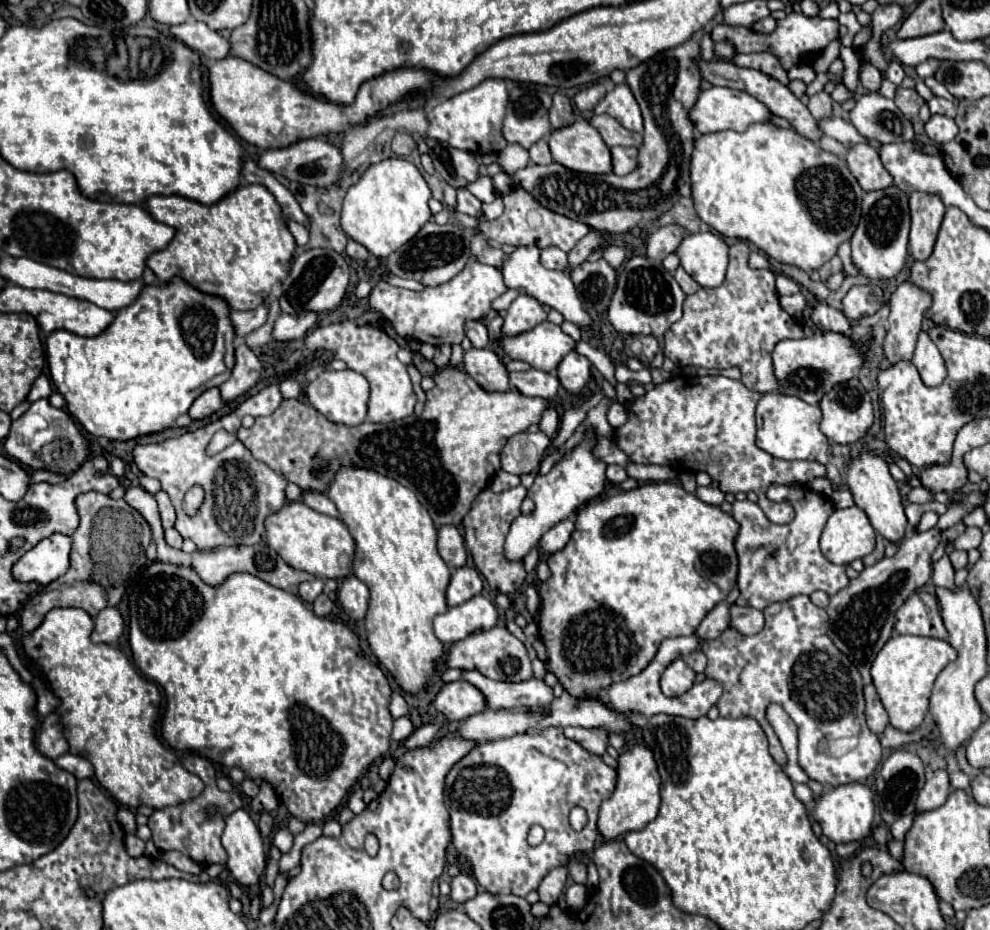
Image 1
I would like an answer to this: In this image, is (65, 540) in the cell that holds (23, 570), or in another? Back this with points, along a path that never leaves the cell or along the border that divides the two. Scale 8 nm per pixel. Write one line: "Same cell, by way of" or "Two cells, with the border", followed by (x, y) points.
Same cell, by way of (27, 572), (42, 562), (58, 557)

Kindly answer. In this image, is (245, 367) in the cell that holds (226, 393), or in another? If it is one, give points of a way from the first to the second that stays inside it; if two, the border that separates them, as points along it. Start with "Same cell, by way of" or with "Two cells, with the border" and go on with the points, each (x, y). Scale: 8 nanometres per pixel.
Same cell, by way of (235, 391)

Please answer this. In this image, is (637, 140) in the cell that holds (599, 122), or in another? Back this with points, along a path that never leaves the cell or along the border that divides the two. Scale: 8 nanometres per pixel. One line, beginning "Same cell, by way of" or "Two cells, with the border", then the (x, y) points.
Same cell, by way of (617, 136)

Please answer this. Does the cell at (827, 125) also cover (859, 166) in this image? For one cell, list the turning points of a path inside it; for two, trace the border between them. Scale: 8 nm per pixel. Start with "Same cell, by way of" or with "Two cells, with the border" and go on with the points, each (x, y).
Two cells, with the border (848, 148), (853, 147), (853, 145), (866, 143), (869, 144), (871, 147), (874, 147), (879, 152)

